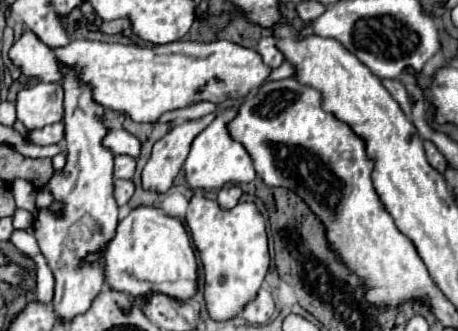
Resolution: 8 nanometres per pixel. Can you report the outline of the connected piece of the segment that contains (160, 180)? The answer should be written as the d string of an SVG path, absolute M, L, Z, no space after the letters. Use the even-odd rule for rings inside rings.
M211 112L203 118L183 122L179 126L173 126L161 140L155 142L153 154L143 168L143 188L153 190L153 192L167 192L173 186L173 178L181 170L189 146L193 138L205 130L213 120L217 112Z

